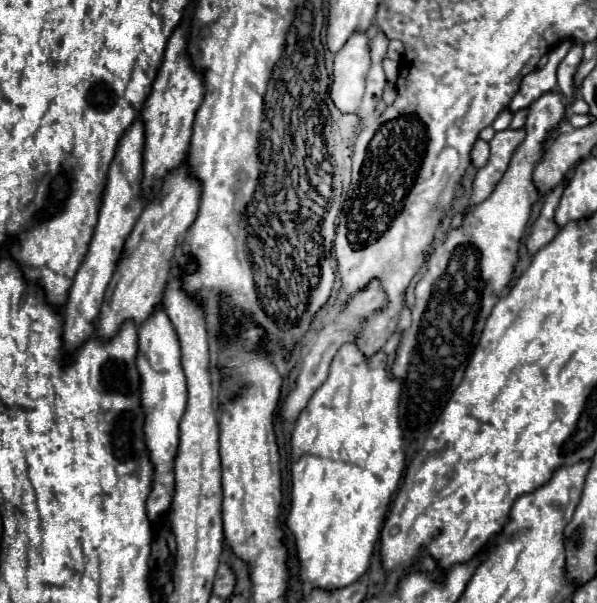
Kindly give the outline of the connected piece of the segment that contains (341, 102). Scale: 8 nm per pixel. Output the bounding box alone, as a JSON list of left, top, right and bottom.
[328,32,370,114]

